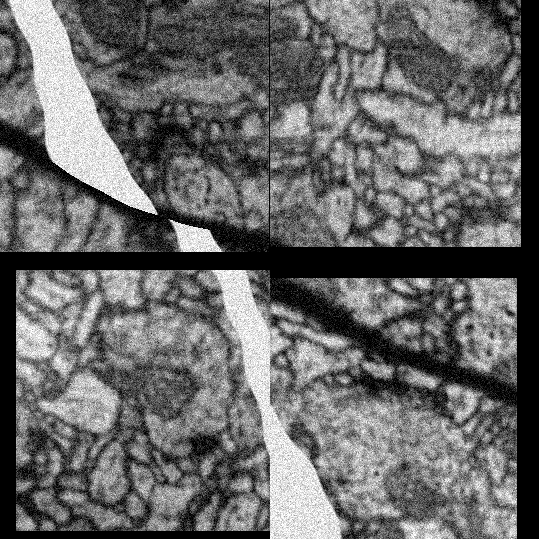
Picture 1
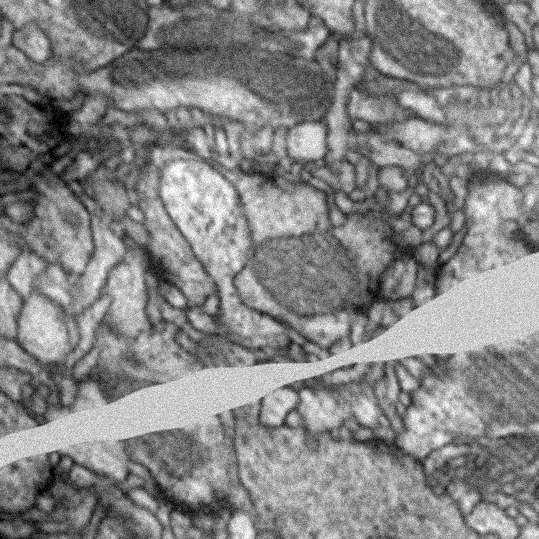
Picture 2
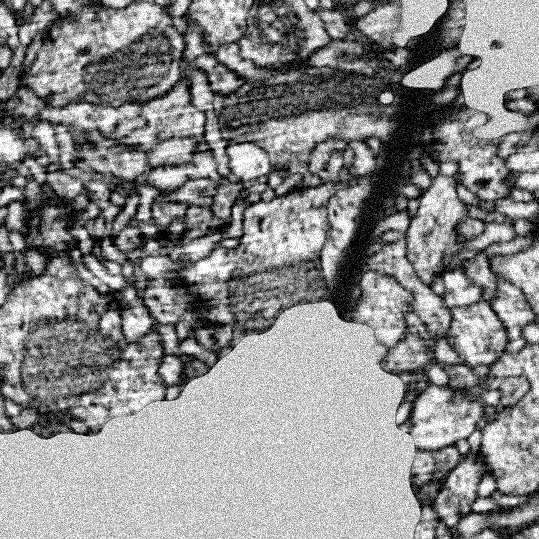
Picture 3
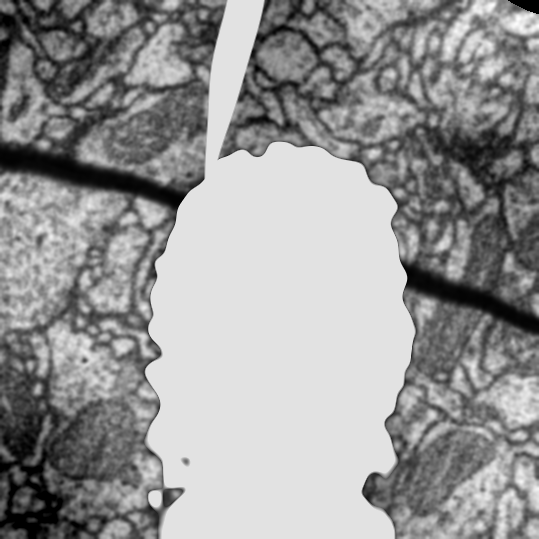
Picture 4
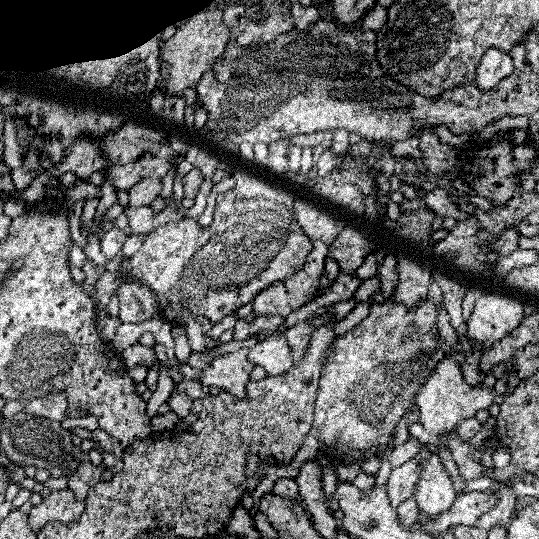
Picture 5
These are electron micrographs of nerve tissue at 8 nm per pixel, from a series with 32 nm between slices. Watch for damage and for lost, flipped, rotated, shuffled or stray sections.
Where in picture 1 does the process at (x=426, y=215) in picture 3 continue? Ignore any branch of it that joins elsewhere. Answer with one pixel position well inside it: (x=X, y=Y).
(x=38, y=229)

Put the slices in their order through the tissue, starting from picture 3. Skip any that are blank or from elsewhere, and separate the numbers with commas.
3, 4, 2, 5, 1

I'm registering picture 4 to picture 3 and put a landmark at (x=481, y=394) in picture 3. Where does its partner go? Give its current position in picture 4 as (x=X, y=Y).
(x=201, y=26)

